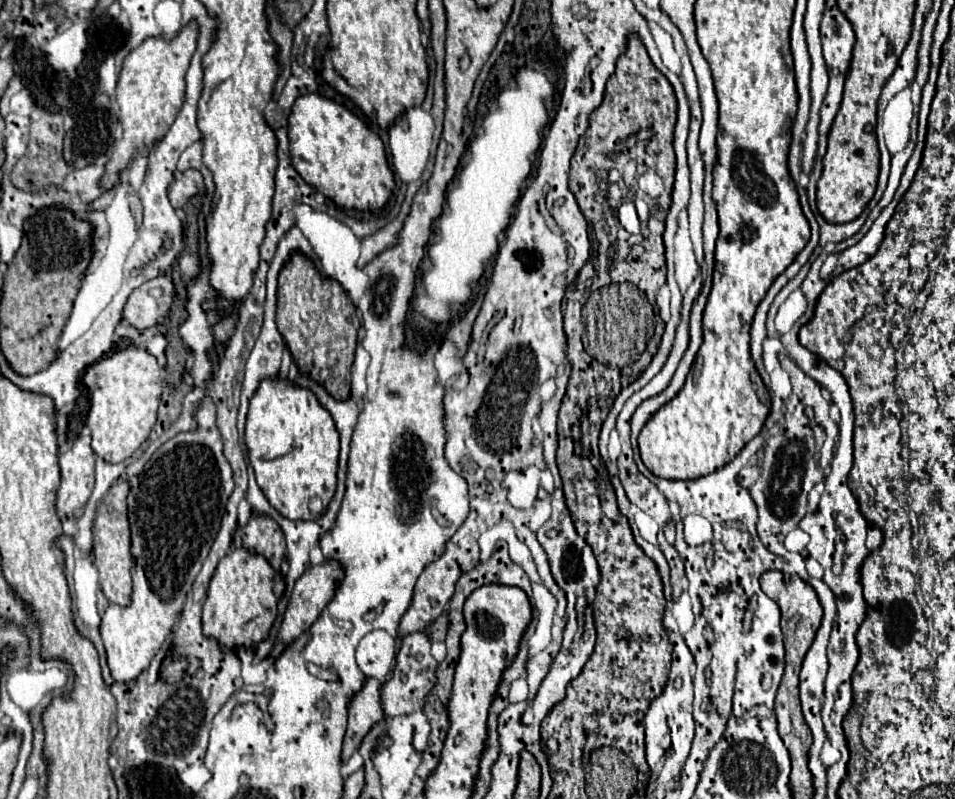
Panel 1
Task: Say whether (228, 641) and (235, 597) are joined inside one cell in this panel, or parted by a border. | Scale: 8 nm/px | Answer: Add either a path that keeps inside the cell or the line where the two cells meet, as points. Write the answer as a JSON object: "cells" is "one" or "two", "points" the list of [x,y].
{"cells":"one","points":[[229,618]]}

